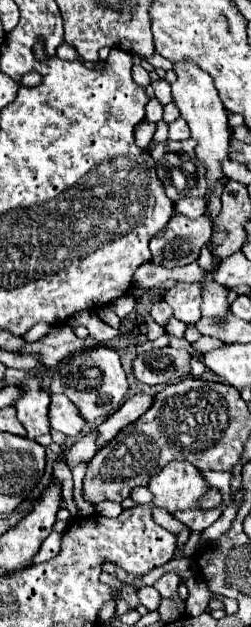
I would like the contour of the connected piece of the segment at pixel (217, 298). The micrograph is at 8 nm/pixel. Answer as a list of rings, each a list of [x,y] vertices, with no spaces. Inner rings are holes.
[[[211,278],[201,280],[205,292],[203,292],[203,302],[201,302],[201,312],[203,316],[227,316],[229,306],[227,306],[227,288],[219,286]]]

